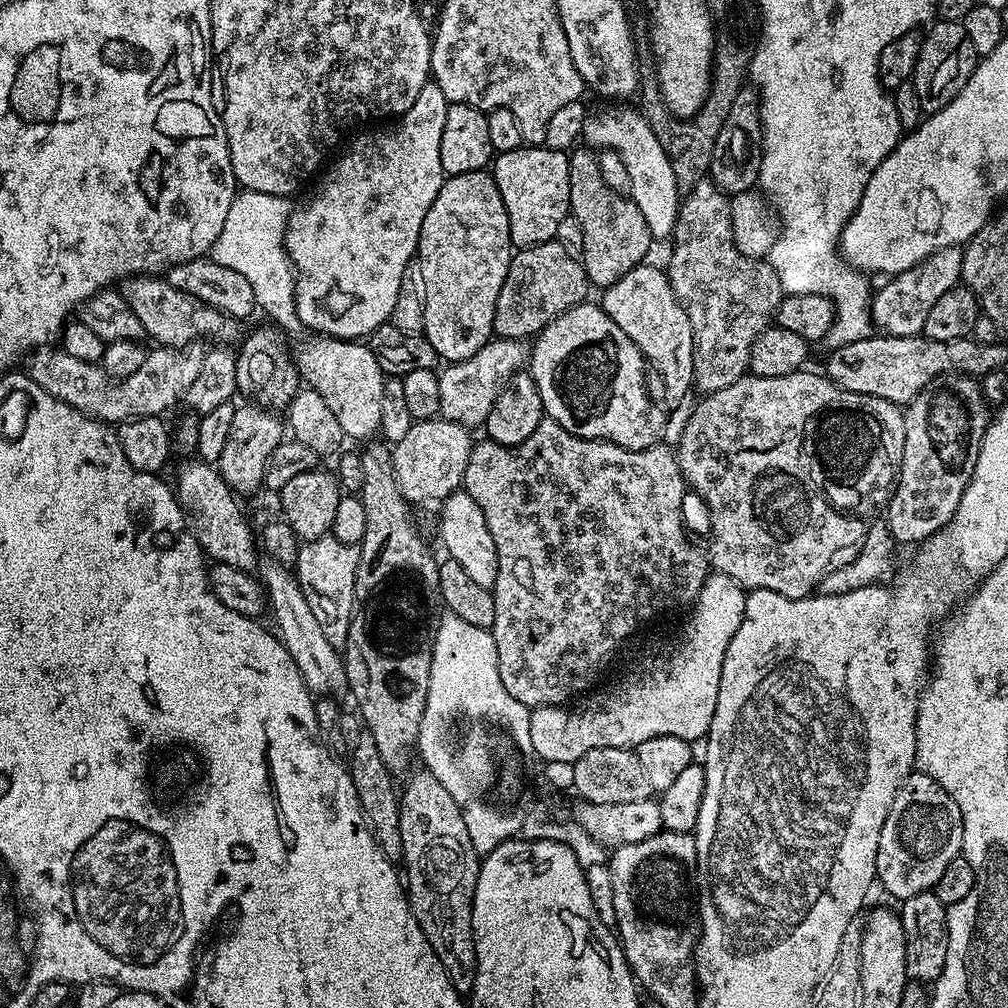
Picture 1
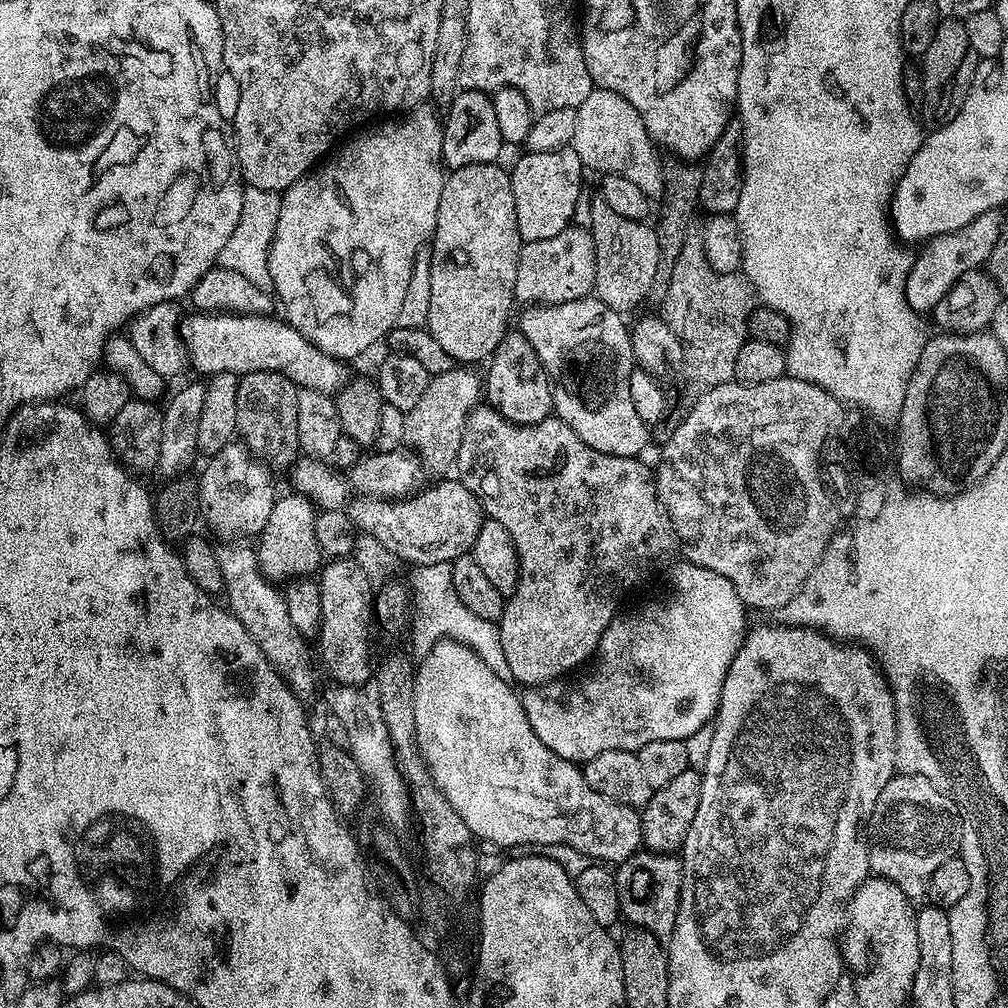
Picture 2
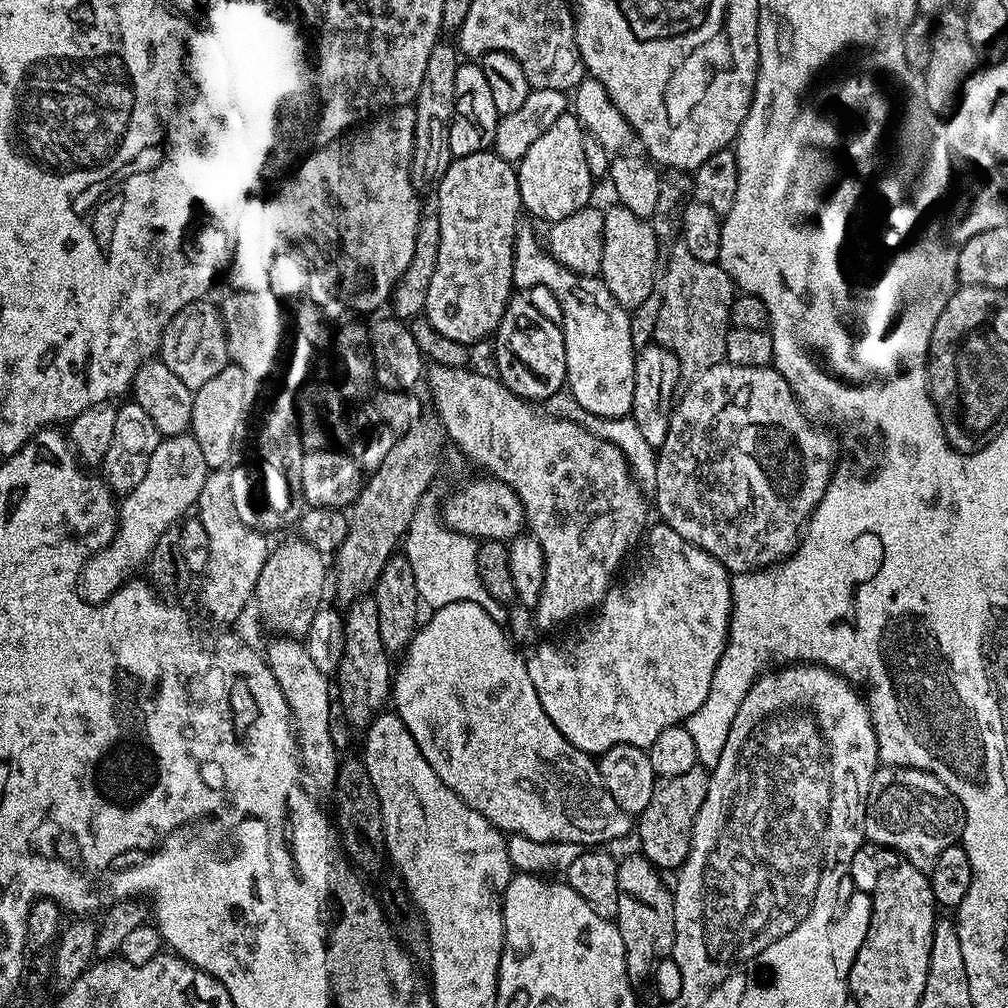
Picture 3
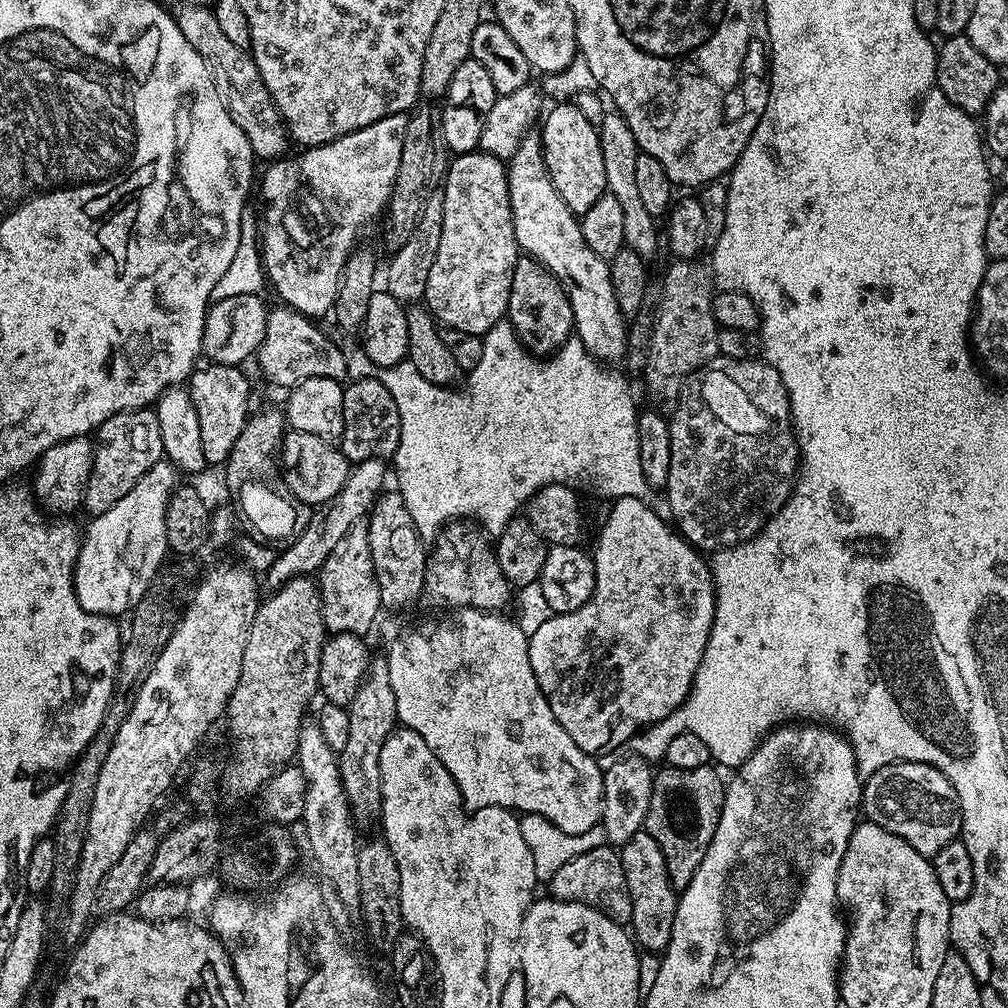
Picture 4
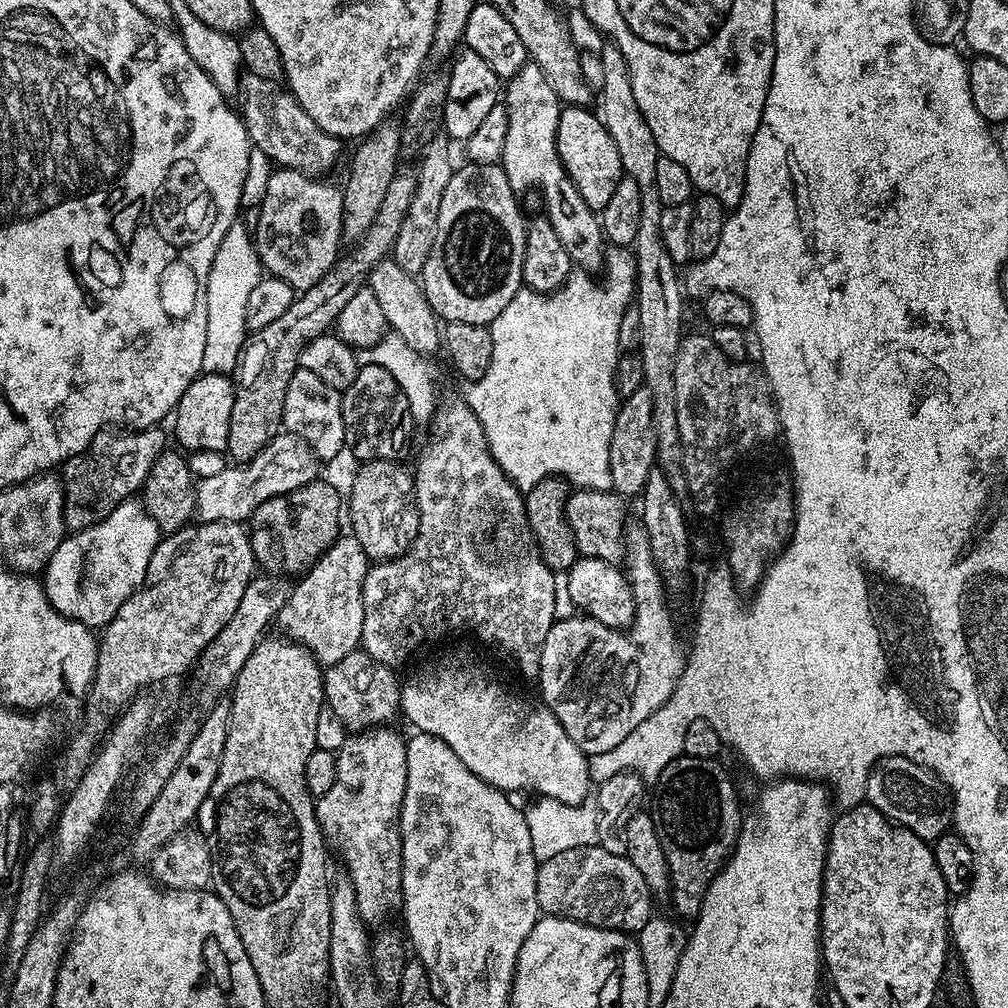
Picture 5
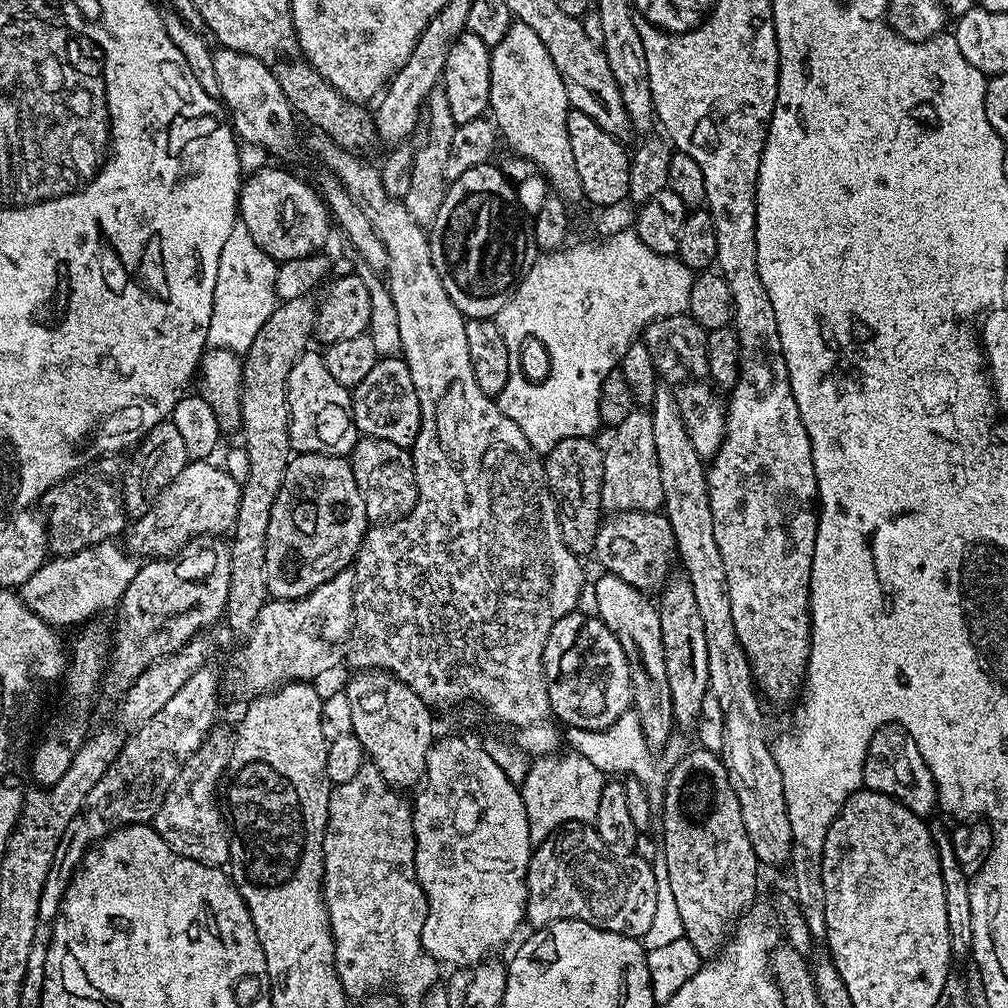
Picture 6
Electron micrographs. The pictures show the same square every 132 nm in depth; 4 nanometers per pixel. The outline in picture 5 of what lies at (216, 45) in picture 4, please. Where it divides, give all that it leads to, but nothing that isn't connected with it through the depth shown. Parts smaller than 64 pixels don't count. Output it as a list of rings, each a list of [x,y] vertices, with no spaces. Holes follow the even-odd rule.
[[[248,74],[242,80],[244,108],[242,119],[248,139],[258,150],[262,150],[280,168],[293,168],[295,172],[305,172],[308,176],[323,177],[336,164],[340,156],[341,141],[326,134],[306,110],[296,103],[291,92],[283,83]]]

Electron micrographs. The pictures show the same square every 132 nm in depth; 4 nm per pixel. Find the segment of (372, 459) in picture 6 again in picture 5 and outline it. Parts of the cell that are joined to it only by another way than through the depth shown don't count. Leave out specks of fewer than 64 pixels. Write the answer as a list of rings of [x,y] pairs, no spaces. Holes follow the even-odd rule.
[[[370,460],[359,465],[356,477],[352,480],[352,497],[347,497],[346,512],[352,515],[351,535],[362,542],[362,550],[368,555],[369,561],[383,562],[393,560],[395,556],[403,556],[414,542],[420,525],[420,511],[416,509],[416,490],[414,476],[411,471],[403,468],[396,460]]]

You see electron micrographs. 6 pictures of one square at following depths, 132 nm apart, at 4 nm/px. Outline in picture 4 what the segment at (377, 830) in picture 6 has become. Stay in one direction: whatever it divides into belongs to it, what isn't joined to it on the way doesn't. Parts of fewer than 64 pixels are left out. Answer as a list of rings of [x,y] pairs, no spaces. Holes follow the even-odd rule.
[[[383,655],[371,657],[368,674],[360,683],[360,689],[354,694],[351,704],[347,705],[350,718],[350,734],[346,737],[346,746],[338,754],[342,786],[346,790],[348,805],[352,807],[353,821],[375,821],[380,814],[380,755],[386,738],[397,727],[396,707],[394,706],[394,690],[390,686],[391,668]]]

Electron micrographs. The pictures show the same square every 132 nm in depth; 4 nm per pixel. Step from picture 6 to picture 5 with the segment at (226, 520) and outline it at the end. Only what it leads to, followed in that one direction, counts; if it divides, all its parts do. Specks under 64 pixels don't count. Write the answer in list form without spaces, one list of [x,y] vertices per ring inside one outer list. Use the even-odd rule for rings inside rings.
[[[281,430],[252,460],[241,463],[239,466],[226,466],[220,474],[211,475],[201,479],[196,486],[196,516],[206,523],[214,523],[219,520],[233,520],[244,522],[251,517],[262,502],[266,502],[275,496],[285,496],[302,486],[312,483],[321,475],[321,461],[316,459],[310,446],[302,438],[294,433]]]

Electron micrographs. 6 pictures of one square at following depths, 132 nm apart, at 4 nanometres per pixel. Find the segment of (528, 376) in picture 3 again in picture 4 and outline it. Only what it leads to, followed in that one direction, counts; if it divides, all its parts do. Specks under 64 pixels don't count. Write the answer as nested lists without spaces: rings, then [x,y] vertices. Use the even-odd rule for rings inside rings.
[[[527,254],[521,255],[514,266],[506,320],[525,349],[540,358],[559,352],[574,332],[572,307],[564,287],[552,273]]]

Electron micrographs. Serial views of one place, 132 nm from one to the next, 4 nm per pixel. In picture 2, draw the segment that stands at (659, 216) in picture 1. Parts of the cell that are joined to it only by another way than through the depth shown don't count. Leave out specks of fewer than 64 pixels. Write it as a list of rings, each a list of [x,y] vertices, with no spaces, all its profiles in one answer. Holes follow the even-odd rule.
[[[596,86],[589,89],[575,107],[575,133],[572,147],[583,167],[601,172],[623,171],[626,178],[638,181],[645,197],[659,197],[664,190],[664,170],[656,156],[654,141],[631,102],[615,89]]]

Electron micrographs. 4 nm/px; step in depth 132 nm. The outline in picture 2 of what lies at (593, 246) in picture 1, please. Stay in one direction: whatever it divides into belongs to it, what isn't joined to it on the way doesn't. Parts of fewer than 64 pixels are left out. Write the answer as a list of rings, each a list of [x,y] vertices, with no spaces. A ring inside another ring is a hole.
[[[596,194],[590,207],[593,214],[590,231],[596,251],[595,295],[612,308],[625,310],[640,299],[643,301],[650,290],[658,259],[656,229],[651,223],[643,224],[643,219],[615,212],[603,195]]]

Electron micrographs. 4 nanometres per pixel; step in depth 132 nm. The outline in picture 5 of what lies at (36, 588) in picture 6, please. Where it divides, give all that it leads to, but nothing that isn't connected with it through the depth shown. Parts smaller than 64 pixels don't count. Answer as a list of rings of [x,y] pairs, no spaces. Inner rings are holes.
[[[129,498],[102,522],[81,532],[65,535],[42,573],[44,593],[62,614],[93,630],[103,629],[119,607],[144,584],[151,555],[162,533],[139,499]]]

